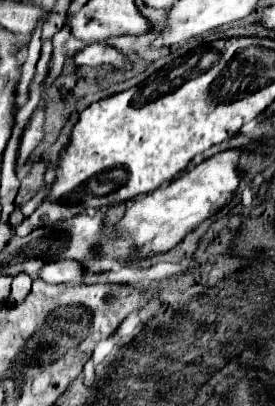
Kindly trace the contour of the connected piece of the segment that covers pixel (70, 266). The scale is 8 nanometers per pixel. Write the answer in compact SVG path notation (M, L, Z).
M56 260L56 262L48 262L40 272L40 278L44 278L44 282L68 282L68 280L80 280L86 276L86 268L82 266L82 262L78 260Z

